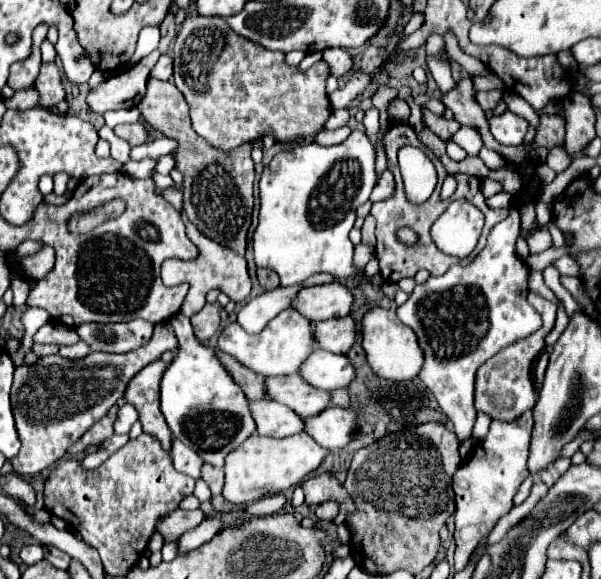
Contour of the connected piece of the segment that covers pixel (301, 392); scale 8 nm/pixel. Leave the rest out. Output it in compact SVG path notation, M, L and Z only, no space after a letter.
M298 373L286 377L268 377L266 391L270 391L268 399L292 407L294 411L298 411L298 415L306 419L330 407L330 399L332 399L330 391L322 391L308 385Z

